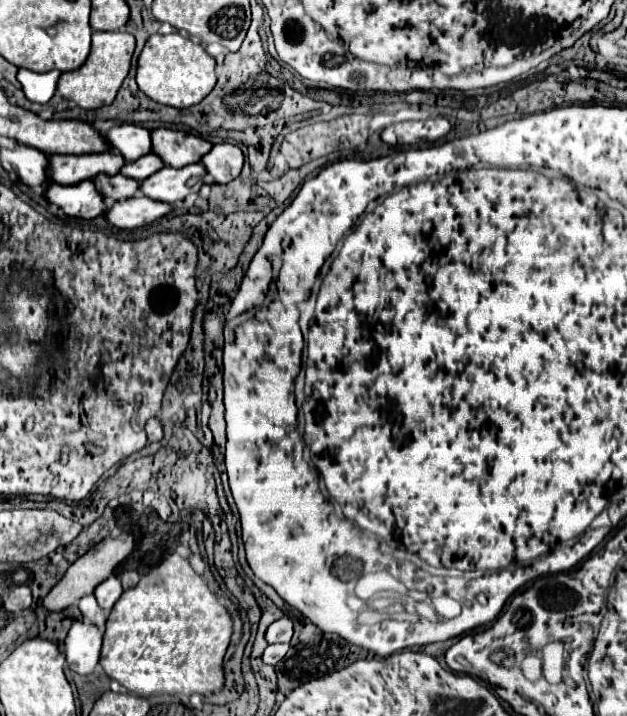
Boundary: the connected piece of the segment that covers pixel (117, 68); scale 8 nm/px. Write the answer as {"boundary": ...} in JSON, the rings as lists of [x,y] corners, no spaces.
{"boundary":[[[93,32],[89,58],[81,68],[61,74],[57,82],[57,92],[61,92],[67,100],[73,100],[77,106],[85,110],[111,104],[129,72],[133,50],[135,50],[135,38],[127,32]]]}

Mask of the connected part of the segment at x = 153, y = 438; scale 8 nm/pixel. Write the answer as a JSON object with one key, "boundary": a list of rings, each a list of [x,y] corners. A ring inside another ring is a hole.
{"boundary":[[[151,418],[145,426],[145,432],[147,432],[147,442],[153,444],[153,442],[159,442],[163,438],[163,430],[161,430],[161,424],[157,418]]]}

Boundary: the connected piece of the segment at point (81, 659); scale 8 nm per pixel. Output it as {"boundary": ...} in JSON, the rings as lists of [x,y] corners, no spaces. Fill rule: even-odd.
{"boundary":[[[75,622],[65,640],[67,664],[77,674],[91,674],[99,664],[103,634],[93,624]]]}

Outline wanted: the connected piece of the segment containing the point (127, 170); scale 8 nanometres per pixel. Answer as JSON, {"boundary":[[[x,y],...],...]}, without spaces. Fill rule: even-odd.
{"boundary":[[[147,154],[147,156],[143,156],[143,158],[135,160],[135,162],[123,164],[121,174],[123,174],[123,176],[131,176],[131,178],[135,178],[135,180],[141,182],[141,180],[145,180],[147,176],[155,174],[157,170],[161,170],[161,168],[163,168],[161,158],[155,156],[155,154]]]}

